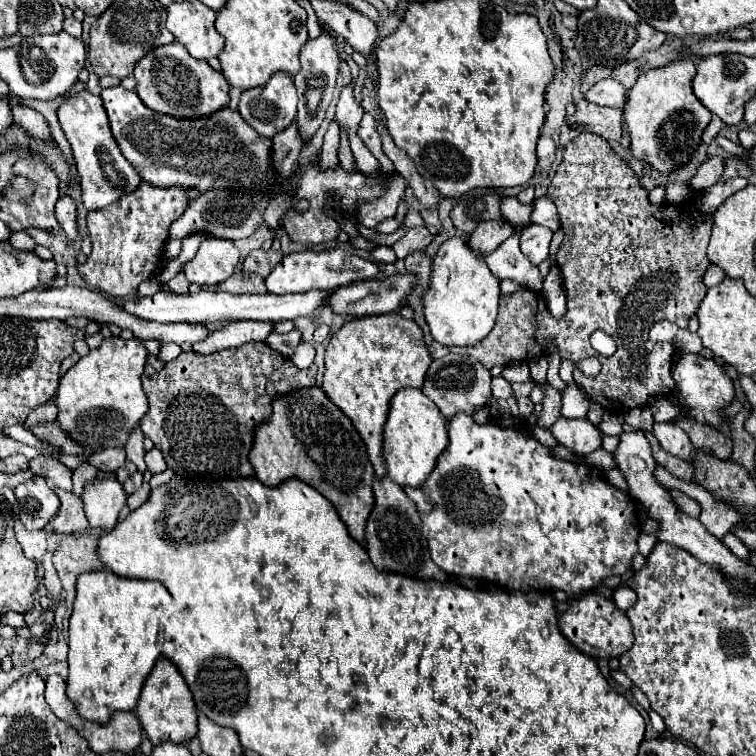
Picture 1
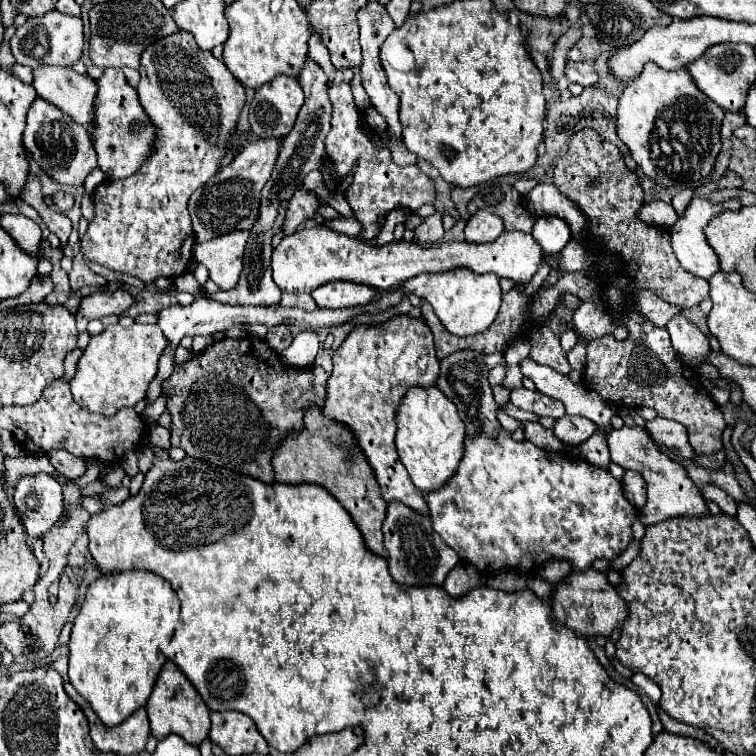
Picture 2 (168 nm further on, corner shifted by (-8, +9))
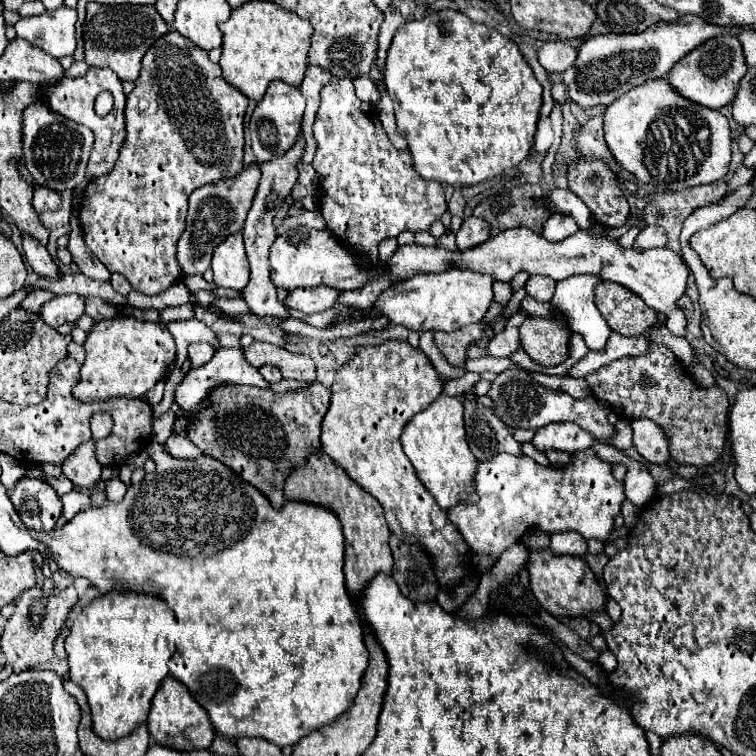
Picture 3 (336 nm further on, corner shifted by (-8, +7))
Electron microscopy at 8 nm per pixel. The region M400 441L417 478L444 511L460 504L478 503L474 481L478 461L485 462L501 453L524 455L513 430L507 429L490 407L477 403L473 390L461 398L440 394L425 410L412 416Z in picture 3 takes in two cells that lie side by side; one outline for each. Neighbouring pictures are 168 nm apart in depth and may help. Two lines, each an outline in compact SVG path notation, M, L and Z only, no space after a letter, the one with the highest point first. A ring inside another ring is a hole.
M473 390L463 394L461 399L466 440L477 461L485 462L501 453L524 455L521 444L513 436L513 430L507 429L490 407L477 403Z
M440 394L425 410L412 416L404 426L400 441L417 478L444 511L460 504L478 503L474 481L478 461L466 440L464 404L460 397Z

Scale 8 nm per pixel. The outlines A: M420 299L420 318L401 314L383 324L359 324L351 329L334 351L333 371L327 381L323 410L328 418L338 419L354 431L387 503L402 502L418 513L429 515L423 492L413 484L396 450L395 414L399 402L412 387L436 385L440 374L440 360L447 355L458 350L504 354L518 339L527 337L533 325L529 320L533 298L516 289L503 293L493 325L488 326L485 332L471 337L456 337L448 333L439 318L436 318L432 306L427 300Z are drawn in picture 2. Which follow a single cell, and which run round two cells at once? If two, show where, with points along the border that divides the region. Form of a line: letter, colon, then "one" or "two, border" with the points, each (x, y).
A: two, border (422, 316), (422, 319), (432, 333), (435, 355), (439, 361)

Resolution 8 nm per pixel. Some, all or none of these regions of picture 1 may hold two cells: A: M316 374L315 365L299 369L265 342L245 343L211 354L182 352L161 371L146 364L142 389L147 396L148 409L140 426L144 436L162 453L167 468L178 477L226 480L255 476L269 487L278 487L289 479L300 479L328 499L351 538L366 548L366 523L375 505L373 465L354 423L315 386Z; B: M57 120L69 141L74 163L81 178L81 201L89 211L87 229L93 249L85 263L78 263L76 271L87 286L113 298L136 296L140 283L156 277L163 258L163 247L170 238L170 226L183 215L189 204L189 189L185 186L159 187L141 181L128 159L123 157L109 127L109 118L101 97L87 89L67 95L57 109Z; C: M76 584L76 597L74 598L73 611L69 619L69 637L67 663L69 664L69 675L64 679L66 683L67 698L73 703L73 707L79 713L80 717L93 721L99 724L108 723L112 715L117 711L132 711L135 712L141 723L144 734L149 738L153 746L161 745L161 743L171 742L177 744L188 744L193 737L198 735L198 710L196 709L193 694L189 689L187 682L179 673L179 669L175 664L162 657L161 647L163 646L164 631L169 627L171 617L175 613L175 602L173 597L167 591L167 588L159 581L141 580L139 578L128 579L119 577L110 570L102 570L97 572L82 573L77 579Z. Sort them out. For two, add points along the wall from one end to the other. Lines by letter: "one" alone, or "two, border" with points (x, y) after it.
A: two, border (314, 386), (279, 395), (271, 403), (271, 416), (255, 429), (248, 452), (255, 475)
B: two, border (141, 181), (129, 193), (119, 196), (110, 205), (89, 211)
C: two, border (161, 657), (148, 672), (141, 687), (134, 711)

